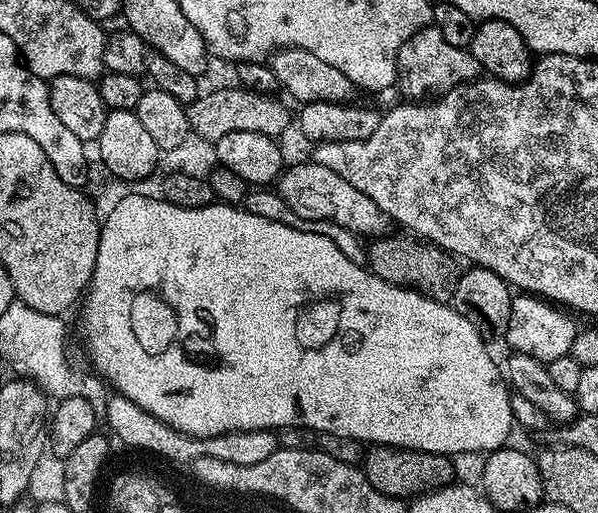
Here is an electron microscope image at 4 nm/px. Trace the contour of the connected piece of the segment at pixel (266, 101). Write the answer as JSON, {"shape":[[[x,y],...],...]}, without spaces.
{"shape":[[[237,84],[226,86],[223,90],[214,90],[211,94],[199,93],[195,102],[186,106],[186,115],[190,125],[190,133],[196,137],[214,143],[228,132],[260,132],[269,138],[277,139],[278,134],[292,126],[292,110],[278,99],[278,96],[257,94],[251,90],[243,90]]]}

